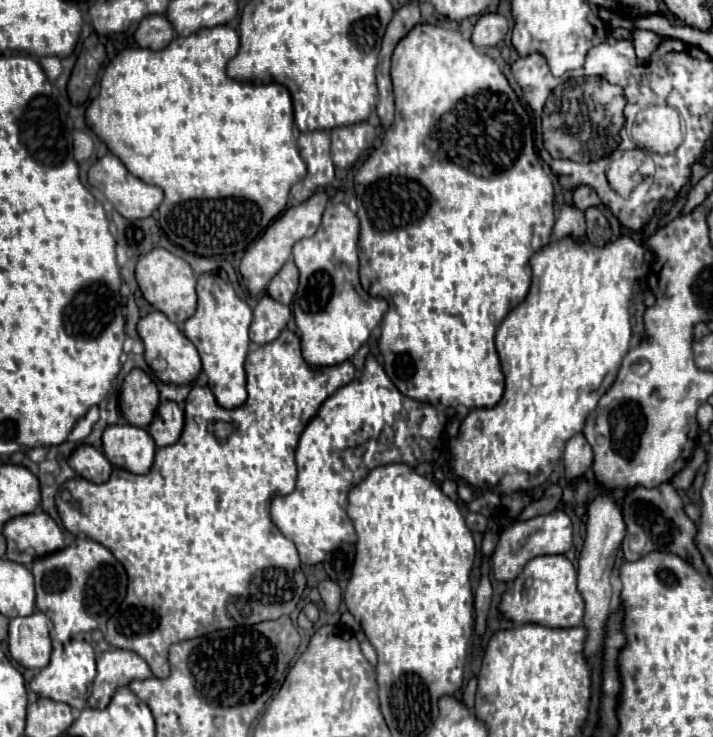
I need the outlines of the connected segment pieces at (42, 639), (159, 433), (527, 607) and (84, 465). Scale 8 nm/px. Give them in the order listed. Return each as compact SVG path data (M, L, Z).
M34 611L28 617L10 619L8 649L16 663L28 669L42 669L50 661L52 643L48 617L42 611Z
M162 401L148 427L156 447L168 447L178 441L184 427L184 413L174 401Z
M542 555L526 563L522 575L510 581L500 605L500 613L516 623L538 623L544 627L578 627L584 615L584 601L576 589L576 569L564 555Z
M80 445L68 459L68 465L82 475L84 479L88 479L90 483L104 483L110 477L112 465L110 461L104 457L102 451L90 447L90 445Z

